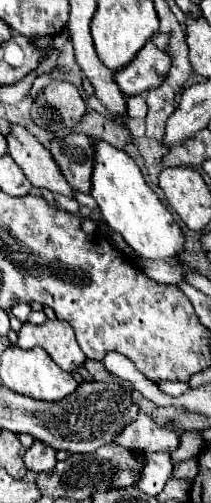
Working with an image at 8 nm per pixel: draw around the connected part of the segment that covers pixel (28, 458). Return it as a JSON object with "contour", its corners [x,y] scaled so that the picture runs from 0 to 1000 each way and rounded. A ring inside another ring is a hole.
{"contour":[[[156,877],[156,885],[128,893],[109,917],[118,917],[118,928],[137,936],[166,936],[166,940],[194,940],[194,936],[232,936],[251,932],[251,924],[270,920],[270,909],[261,909],[261,893],[194,881],[194,877]]]}

